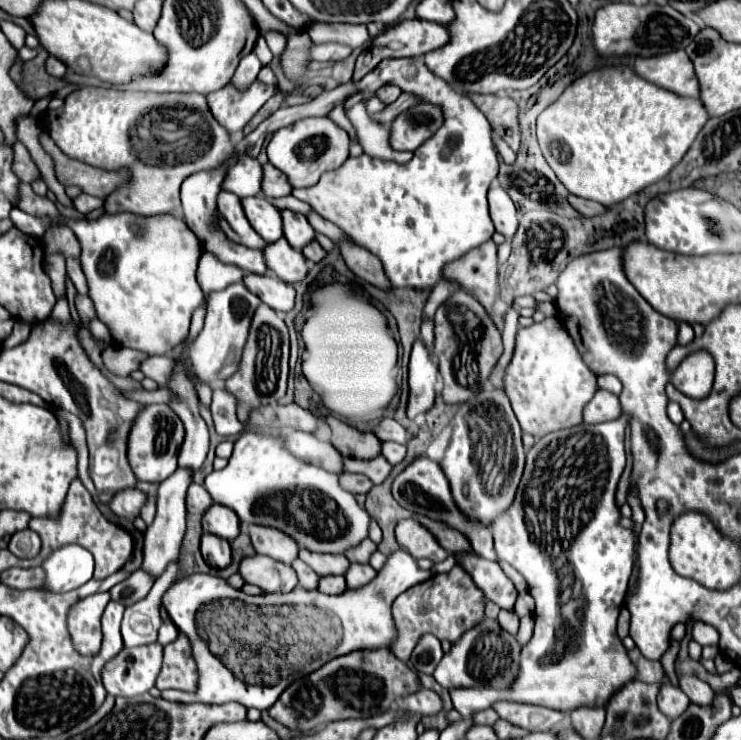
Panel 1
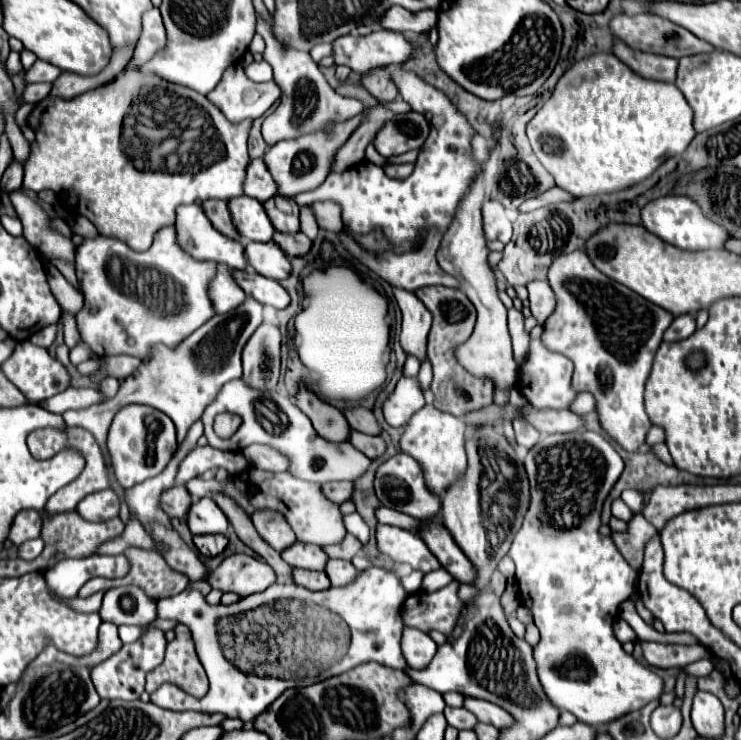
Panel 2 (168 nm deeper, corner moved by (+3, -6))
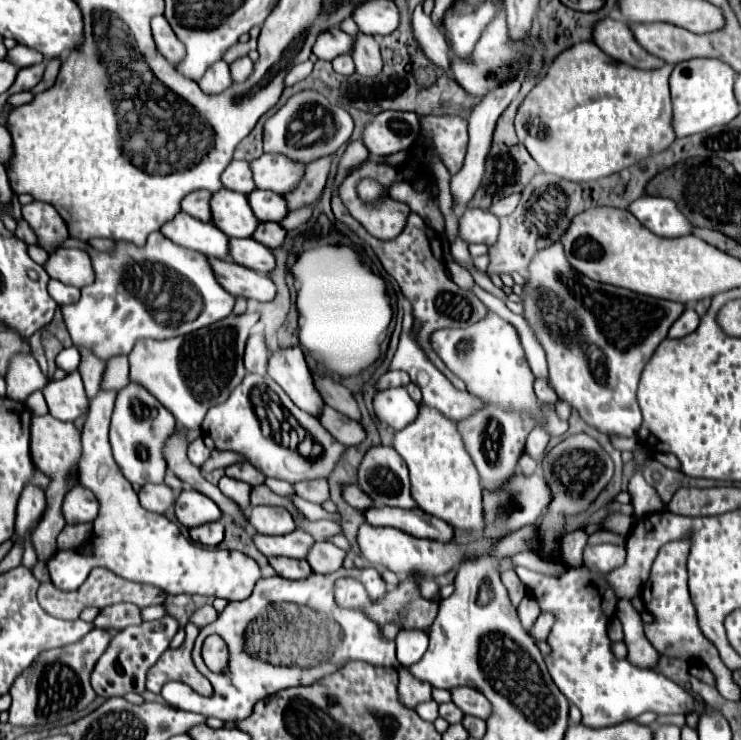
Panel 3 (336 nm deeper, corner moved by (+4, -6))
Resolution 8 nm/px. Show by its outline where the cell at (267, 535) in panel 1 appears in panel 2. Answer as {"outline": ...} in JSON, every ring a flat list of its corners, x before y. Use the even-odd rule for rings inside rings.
{"outline":[[254,514,254,528,262,540,266,540,276,552,284,552,296,542,292,528,280,518,280,514]]}

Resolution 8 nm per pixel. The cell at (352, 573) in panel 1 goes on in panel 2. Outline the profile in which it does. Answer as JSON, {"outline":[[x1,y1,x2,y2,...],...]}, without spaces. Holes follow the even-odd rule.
{"outline":[[328,560,328,572,326,574,328,574,332,586,346,586,346,584,356,580,358,570,354,568,352,562,346,562,346,560]]}

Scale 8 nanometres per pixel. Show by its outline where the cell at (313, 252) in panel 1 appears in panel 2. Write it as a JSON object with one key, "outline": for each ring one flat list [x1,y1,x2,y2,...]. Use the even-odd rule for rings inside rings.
{"outline":[[276,232,274,234,274,242,284,246,284,252,290,256,290,258,296,258,296,256,304,256,310,252,312,248,312,240,308,236,304,236,302,232,300,234,294,234,292,238,288,238,288,234,280,234]]}

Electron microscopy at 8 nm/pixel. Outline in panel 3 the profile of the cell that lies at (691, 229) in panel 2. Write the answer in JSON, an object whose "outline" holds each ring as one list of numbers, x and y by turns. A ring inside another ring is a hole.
{"outline":[[645,194,643,198,637,198,635,202,631,202,627,210,657,236,677,238,677,236,691,234,693,230,693,226,679,212,675,202,667,198,655,198]]}

